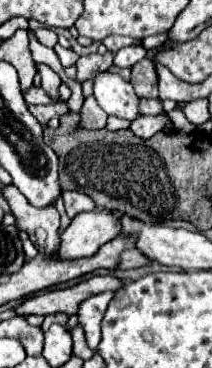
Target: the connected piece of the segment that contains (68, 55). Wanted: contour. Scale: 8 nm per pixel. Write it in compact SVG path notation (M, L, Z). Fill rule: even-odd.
M59 43L54 47L60 62L64 68L68 67L68 63L76 63L79 55L72 49L62 47Z

